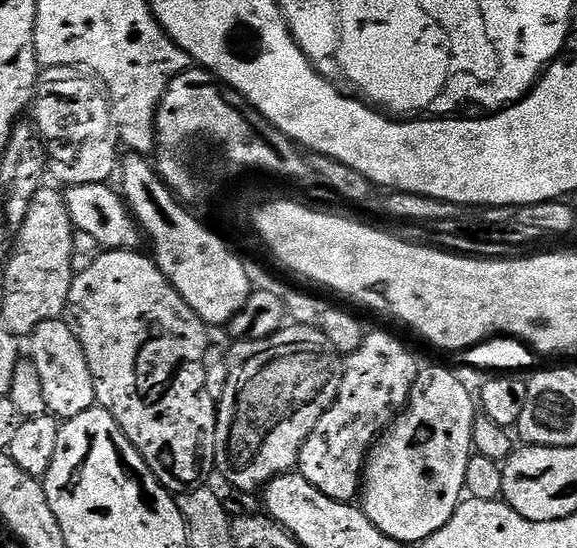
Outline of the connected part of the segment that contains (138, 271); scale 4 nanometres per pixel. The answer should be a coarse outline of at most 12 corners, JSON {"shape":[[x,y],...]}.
{"shape":[[139,250],[66,319],[95,402],[167,490],[216,463],[208,325]]}

